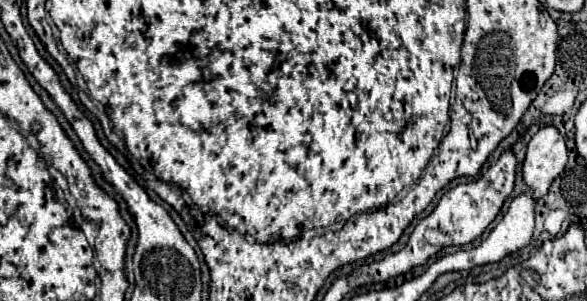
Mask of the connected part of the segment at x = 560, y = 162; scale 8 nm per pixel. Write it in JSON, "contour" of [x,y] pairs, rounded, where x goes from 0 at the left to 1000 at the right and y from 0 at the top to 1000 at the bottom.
{"contour":[[[925,419],[901,472],[891,538],[891,598],[908,631],[908,658],[932,645],[939,605],[966,545],[963,458],[945,419]]]}

